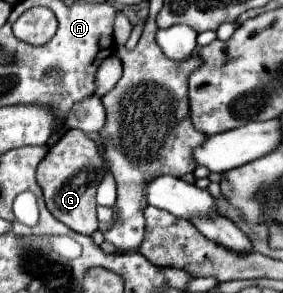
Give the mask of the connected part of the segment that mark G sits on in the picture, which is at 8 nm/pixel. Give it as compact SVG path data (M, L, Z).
M79 129L67 131L47 153L47 157L37 167L37 183L43 189L45 205L55 219L65 223L69 229L91 235L97 229L95 217L95 191L107 173L105 161L95 145L95 141L87 139L87 135Z

